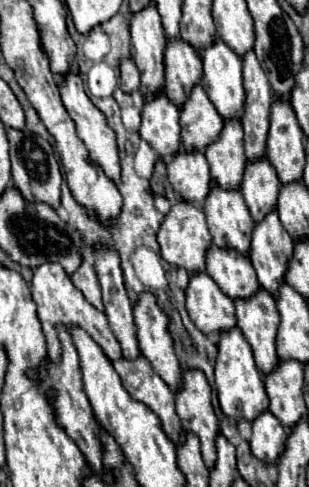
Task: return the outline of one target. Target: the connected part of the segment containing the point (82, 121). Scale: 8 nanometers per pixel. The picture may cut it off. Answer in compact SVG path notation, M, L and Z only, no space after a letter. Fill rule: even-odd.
M75 72L67 74L63 80L59 80L59 90L61 90L61 100L63 100L69 116L75 120L77 136L85 142L85 146L89 150L89 158L105 172L105 176L111 182L121 184L121 158L119 158L119 148L117 148L117 136L115 136L113 128L107 124L105 114L85 94L85 84L83 84L81 76Z

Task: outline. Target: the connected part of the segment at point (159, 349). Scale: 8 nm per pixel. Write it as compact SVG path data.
M145 292L139 296L137 304L133 306L135 326L137 326L137 340L139 348L157 370L159 378L173 390L179 392L183 388L183 376L179 362L175 358L173 340L167 332L169 318L159 310L155 296L151 292Z

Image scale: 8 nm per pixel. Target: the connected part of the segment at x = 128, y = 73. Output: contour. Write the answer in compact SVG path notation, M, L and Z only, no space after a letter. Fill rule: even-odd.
M123 58L119 70L121 70L121 76L119 76L119 80L121 80L121 90L123 90L123 92L139 90L139 86L141 86L141 74L139 74L135 62L133 62L131 58Z

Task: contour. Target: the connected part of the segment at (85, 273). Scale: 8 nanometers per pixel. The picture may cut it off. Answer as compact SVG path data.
M83 262L79 266L79 270L71 276L71 282L83 292L85 300L89 304L93 304L99 312L103 312L103 302L101 302L101 288L99 288L99 280L95 274L95 268L89 262Z

